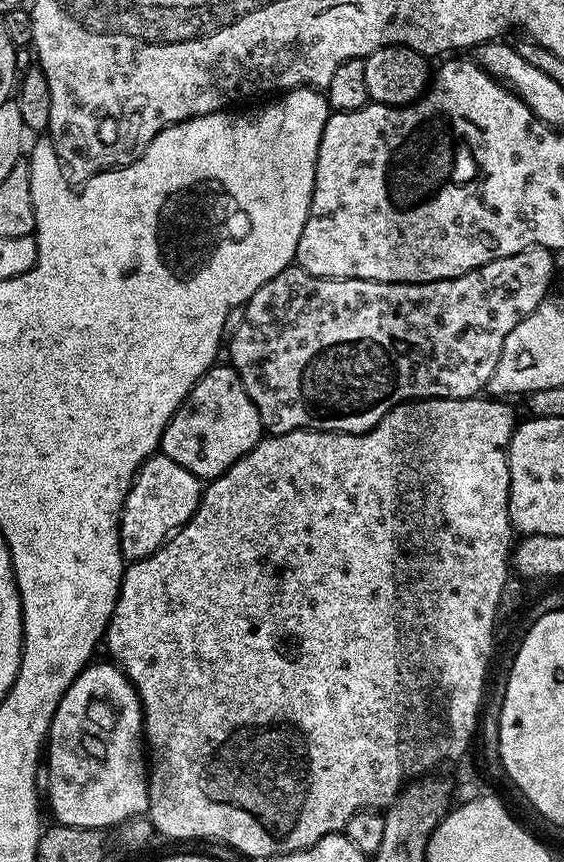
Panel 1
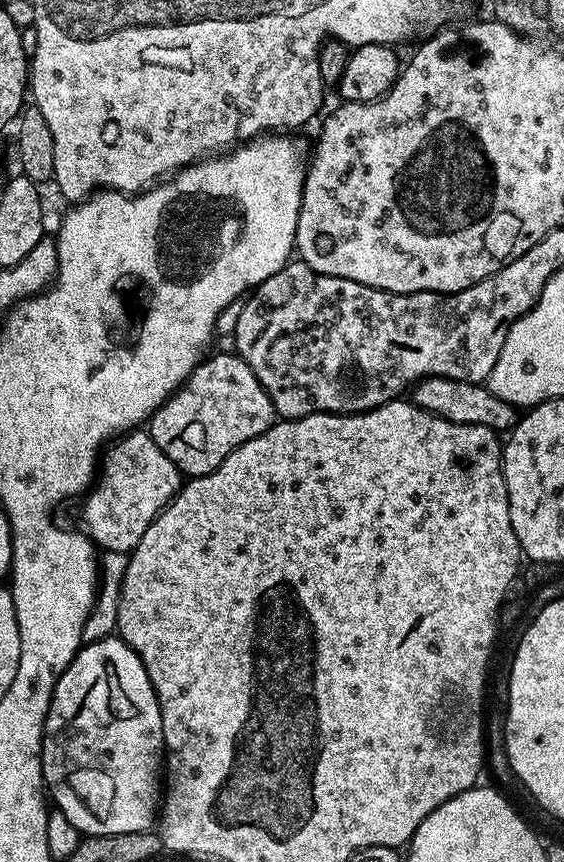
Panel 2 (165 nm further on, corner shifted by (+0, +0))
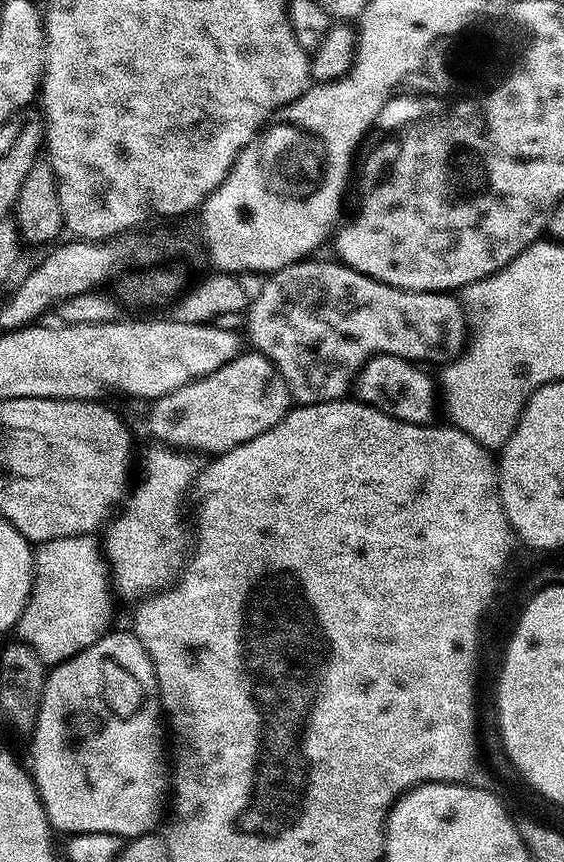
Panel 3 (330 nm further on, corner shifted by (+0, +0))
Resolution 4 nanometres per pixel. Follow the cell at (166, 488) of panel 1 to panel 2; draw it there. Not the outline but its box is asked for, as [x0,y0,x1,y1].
[82,430,181,553]

